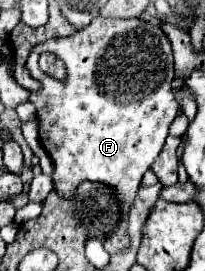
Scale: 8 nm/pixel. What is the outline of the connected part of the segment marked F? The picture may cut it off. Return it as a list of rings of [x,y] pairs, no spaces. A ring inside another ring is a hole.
[[[96,16],[84,30],[78,30],[72,38],[52,38],[52,42],[44,42],[44,44],[40,44],[40,46],[34,46],[32,52],[30,52],[30,58],[28,58],[28,64],[26,64],[26,66],[28,66],[30,74],[32,74],[32,78],[36,78],[36,80],[42,84],[42,88],[40,88],[38,92],[30,92],[30,102],[32,102],[34,108],[36,108],[36,122],[38,122],[38,134],[40,134],[42,148],[50,154],[50,158],[52,158],[52,162],[54,162],[54,174],[52,174],[52,178],[54,178],[54,190],[56,190],[56,194],[62,196],[62,198],[72,198],[72,196],[76,196],[76,186],[78,186],[82,180],[100,182],[100,184],[112,188],[112,192],[114,192],[116,198],[118,198],[118,208],[120,208],[122,218],[120,218],[120,222],[116,224],[116,228],[110,230],[110,234],[106,236],[106,240],[104,240],[104,250],[106,250],[108,254],[116,254],[116,252],[126,250],[126,248],[130,246],[130,238],[128,238],[128,210],[130,210],[132,200],[134,200],[134,196],[136,196],[136,192],[138,192],[138,188],[140,188],[140,180],[142,180],[144,172],[152,166],[152,162],[154,162],[156,156],[160,154],[160,150],[162,150],[162,146],[164,146],[164,140],[166,140],[166,136],[168,136],[168,128],[170,128],[174,116],[178,114],[178,104],[176,104],[176,100],[174,100],[174,96],[172,96],[172,90],[170,90],[170,82],[172,82],[172,78],[174,78],[174,58],[172,58],[172,48],[170,48],[170,42],[168,42],[166,34],[160,30],[160,26],[154,26],[154,24],[144,22],[144,20],[136,20],[136,18],[132,18],[132,20],[112,20],[112,18],[100,18],[100,16]],[[42,52],[56,54],[56,56],[66,64],[66,70],[68,70],[68,82],[66,82],[66,84],[56,82],[54,78],[42,74],[42,70],[40,70],[40,66],[38,66],[38,58],[40,58]]]

